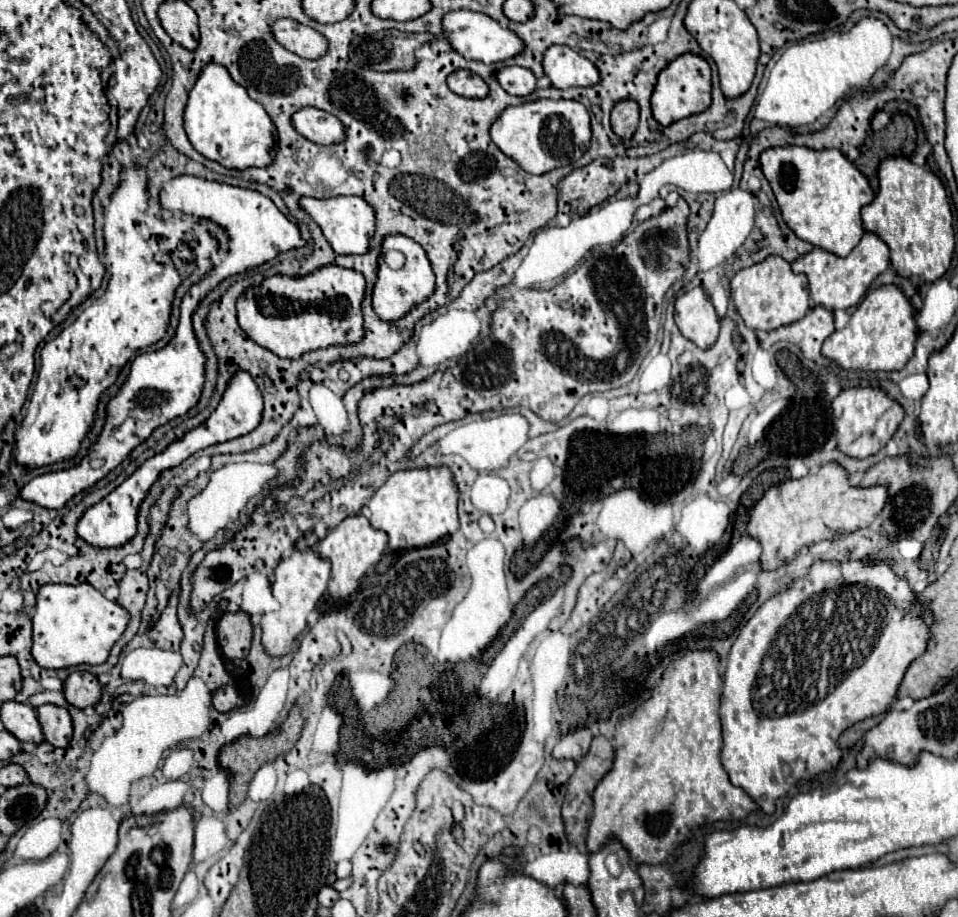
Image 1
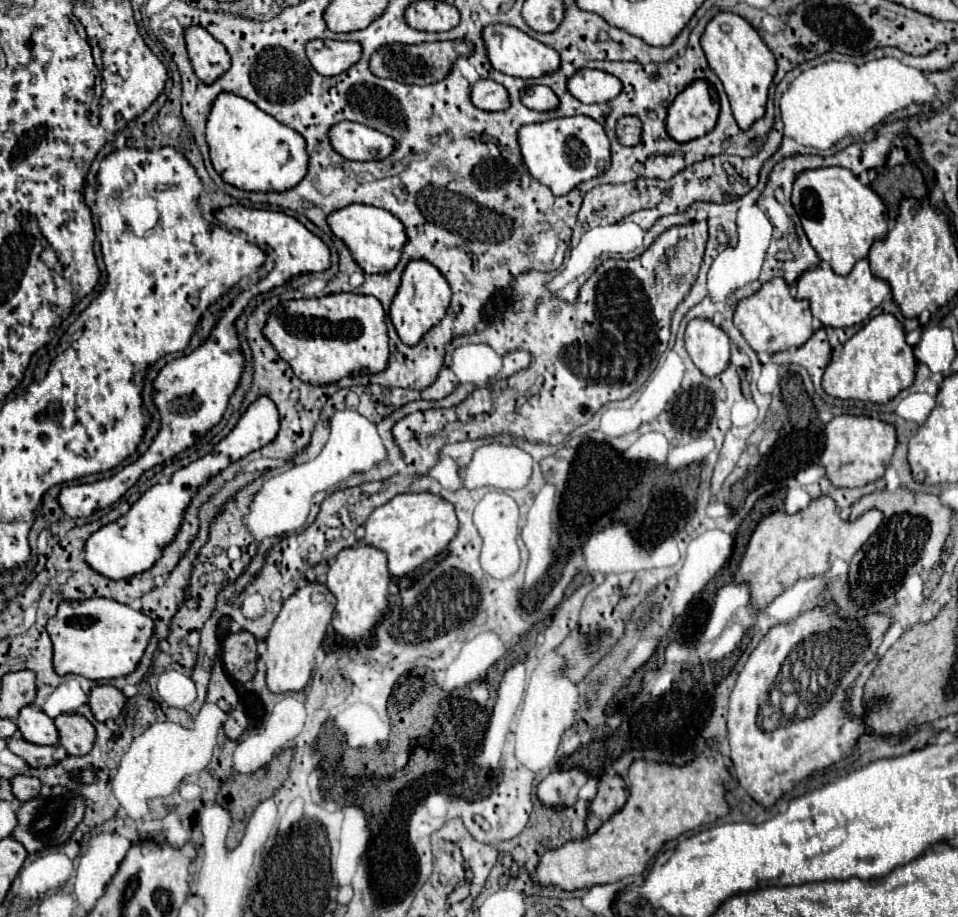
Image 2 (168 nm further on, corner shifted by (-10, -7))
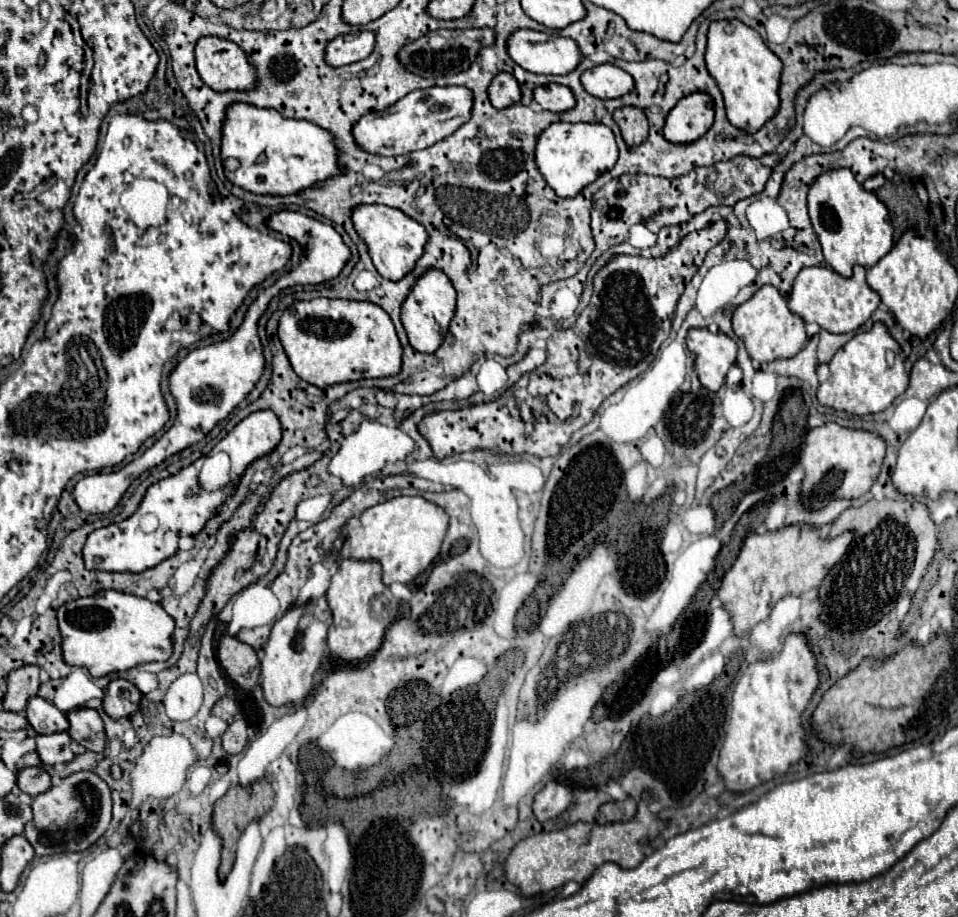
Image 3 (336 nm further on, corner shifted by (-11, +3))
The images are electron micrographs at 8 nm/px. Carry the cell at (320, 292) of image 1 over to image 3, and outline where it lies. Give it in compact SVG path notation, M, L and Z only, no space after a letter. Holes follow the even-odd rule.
M328 298L294 302L282 314L278 334L294 372L318 388L362 378L388 378L402 370L396 328L390 316L370 302Z

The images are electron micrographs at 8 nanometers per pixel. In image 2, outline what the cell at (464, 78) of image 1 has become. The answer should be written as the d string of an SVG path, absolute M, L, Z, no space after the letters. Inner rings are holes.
M477 80L471 84L471 102L481 110L497 112L509 106L509 94L495 80Z

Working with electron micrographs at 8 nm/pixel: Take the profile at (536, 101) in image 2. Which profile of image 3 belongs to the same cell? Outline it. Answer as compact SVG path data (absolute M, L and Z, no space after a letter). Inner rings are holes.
M548 84L534 90L534 100L550 112L568 112L576 106L576 98L568 86Z

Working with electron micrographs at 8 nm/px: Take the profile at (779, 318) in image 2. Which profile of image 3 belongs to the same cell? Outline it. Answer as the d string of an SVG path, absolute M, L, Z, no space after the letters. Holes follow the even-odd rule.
M772 286L760 288L748 302L740 304L734 310L732 328L734 328L736 336L744 342L750 358L762 366L772 360L796 356L808 340L806 330L804 330L806 328L804 320L800 320L800 316L796 316L788 310L786 298L780 296L780 292Z

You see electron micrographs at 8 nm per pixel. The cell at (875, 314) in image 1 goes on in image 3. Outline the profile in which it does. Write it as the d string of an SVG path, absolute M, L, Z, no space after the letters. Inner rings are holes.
M874 324L870 332L856 334L830 360L830 376L820 384L816 396L826 408L834 408L854 416L884 412L894 398L908 388L908 372L900 358L900 346L882 324Z

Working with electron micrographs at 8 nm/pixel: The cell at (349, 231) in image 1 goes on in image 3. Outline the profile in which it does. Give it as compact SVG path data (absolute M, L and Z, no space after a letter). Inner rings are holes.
M362 204L360 208L354 208L352 222L360 238L364 238L364 242L368 244L378 274L386 280L402 280L408 272L414 270L418 258L424 254L424 246L428 242L426 228L398 208L382 204Z

